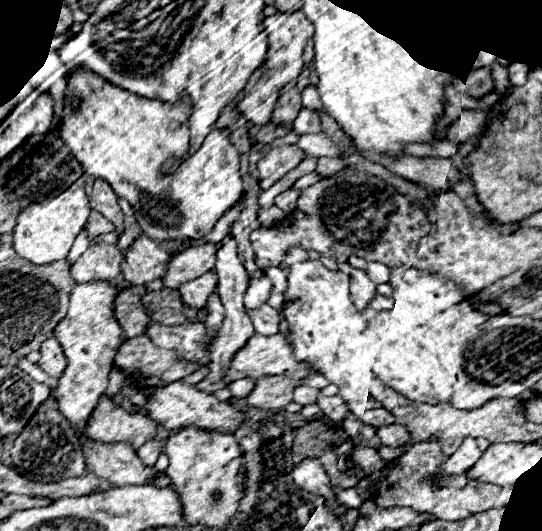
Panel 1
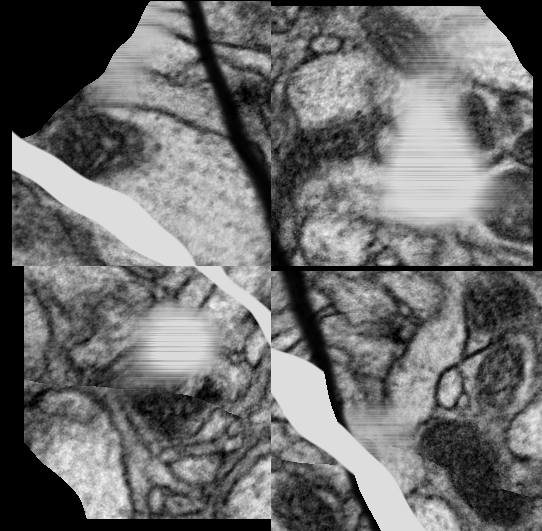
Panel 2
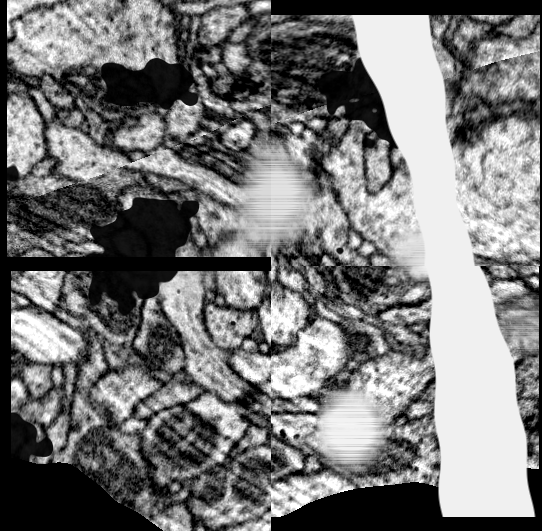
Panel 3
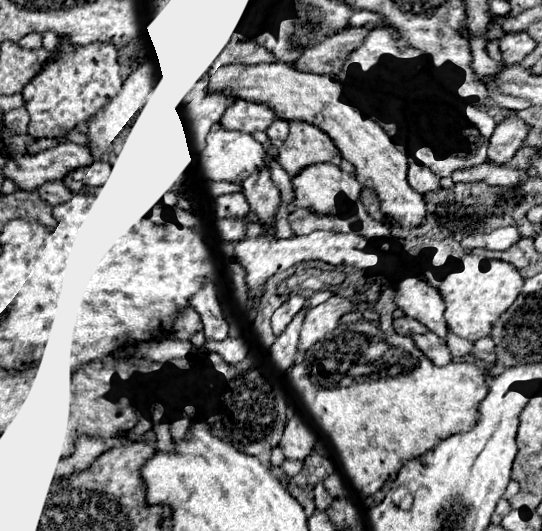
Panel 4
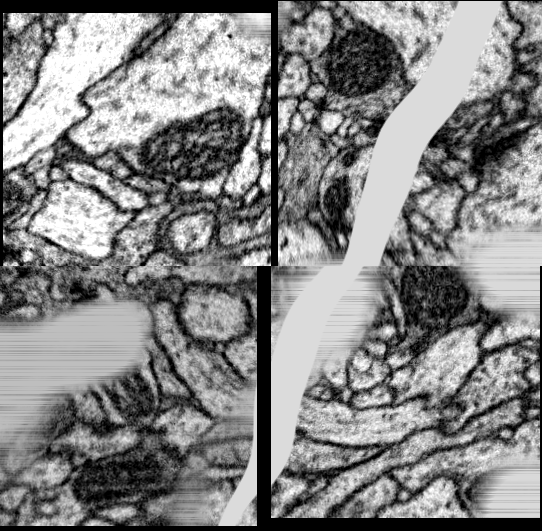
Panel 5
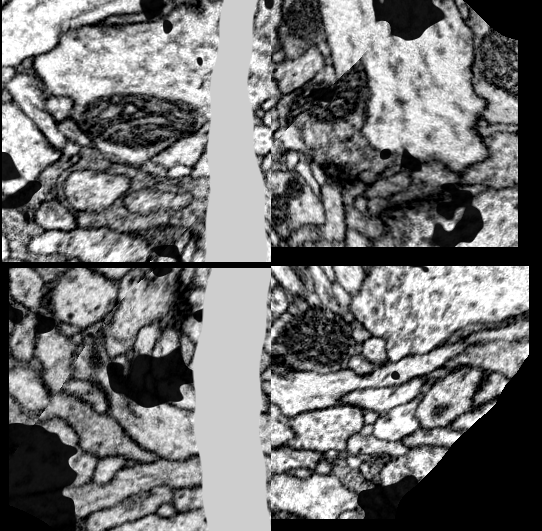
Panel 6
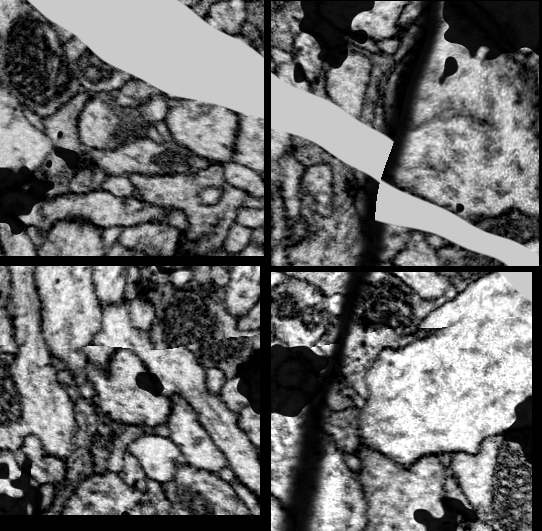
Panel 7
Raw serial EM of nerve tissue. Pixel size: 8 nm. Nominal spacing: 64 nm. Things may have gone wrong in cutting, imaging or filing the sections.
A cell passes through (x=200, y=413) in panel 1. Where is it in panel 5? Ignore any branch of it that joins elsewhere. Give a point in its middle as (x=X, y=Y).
(x=205, y=315)

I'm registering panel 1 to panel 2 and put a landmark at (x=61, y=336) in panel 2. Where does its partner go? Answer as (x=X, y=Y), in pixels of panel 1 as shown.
(x=465, y=191)

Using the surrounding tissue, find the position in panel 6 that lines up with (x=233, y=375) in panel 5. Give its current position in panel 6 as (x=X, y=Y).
(x=98, y=340)

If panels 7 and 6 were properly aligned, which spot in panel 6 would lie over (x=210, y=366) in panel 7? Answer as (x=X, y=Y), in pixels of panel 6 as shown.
(x=345, y=360)

